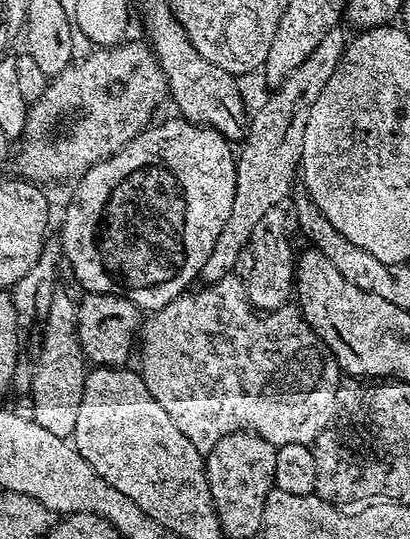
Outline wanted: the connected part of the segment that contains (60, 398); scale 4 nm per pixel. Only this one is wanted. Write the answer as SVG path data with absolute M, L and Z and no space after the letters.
M55 292L41 330L42 347L38 350L32 375L32 397L36 408L33 422L40 424L40 428L48 428L52 436L69 439L76 428L88 373L88 363L78 343L78 308L75 299Z

